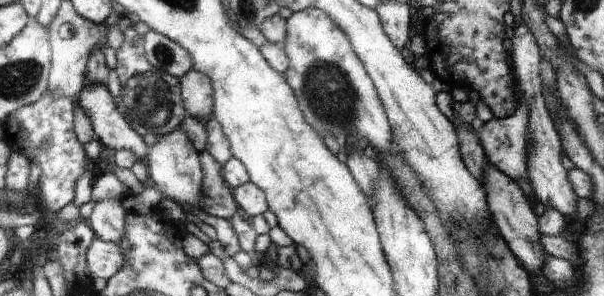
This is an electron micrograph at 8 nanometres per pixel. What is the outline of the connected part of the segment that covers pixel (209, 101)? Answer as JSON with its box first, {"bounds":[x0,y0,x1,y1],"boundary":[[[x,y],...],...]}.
{"bounds":[180,70,214,121],"boundary":[[[190,70],[180,79],[180,95],[186,114],[201,121],[214,111],[214,91],[211,81],[203,73]]]}

